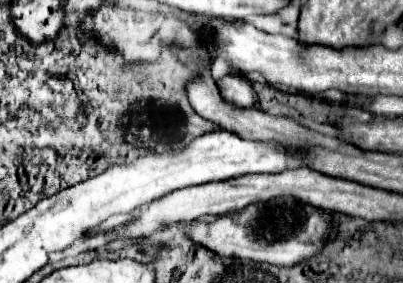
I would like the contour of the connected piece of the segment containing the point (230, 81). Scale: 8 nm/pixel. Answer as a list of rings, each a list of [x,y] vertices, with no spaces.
[[[226,75],[222,79],[216,81],[218,89],[220,89],[220,95],[224,97],[226,103],[234,105],[234,107],[240,107],[240,109],[246,109],[246,107],[252,107],[254,103],[254,89],[252,85],[248,83],[246,77],[234,77],[234,75]]]

